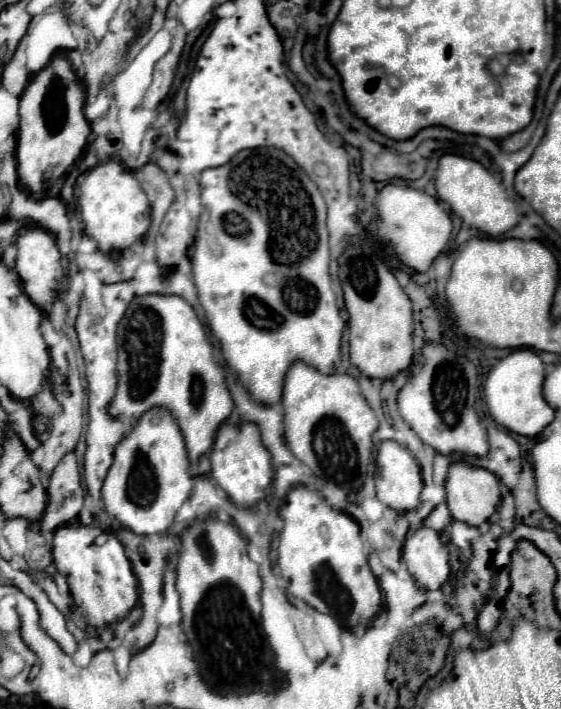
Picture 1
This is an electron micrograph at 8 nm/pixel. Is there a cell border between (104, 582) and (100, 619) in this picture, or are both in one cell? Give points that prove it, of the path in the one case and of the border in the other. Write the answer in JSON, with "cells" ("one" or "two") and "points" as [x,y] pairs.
{"cells":"one","points":[[104,601]]}

